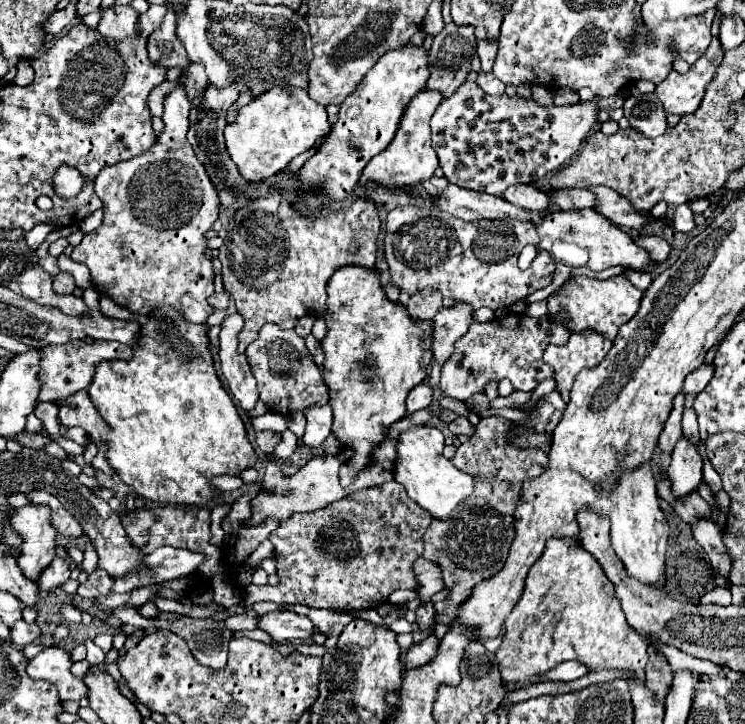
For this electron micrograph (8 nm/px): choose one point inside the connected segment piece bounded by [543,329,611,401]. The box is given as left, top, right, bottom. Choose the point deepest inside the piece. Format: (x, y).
(585, 349)

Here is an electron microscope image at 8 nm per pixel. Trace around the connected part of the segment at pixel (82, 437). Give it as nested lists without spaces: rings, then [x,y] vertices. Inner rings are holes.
[[[71,427],[71,429],[67,431],[67,437],[73,439],[75,443],[79,443],[83,449],[87,449],[87,445],[89,445],[89,437],[87,437],[87,433],[85,433],[81,427]]]

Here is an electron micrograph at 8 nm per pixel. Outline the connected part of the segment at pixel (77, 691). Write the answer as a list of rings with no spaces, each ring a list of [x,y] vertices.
[[[43,647],[43,651],[27,663],[27,675],[31,679],[51,681],[61,699],[83,699],[89,695],[89,687],[83,677],[71,673],[71,653],[61,647]]]

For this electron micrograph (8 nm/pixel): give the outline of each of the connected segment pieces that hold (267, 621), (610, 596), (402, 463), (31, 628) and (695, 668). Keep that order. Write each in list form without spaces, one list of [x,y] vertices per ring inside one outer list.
[[[273,611],[257,617],[257,627],[267,631],[275,641],[285,639],[307,639],[315,633],[313,623],[293,611]]]
[[[549,539],[543,557],[531,567],[527,575],[527,585],[523,597],[511,611],[505,621],[505,635],[497,655],[499,671],[505,683],[525,683],[533,677],[545,675],[549,669],[557,667],[563,661],[575,659],[585,663],[589,671],[621,671],[631,673],[633,681],[645,685],[645,665],[647,665],[647,637],[635,633],[621,609],[619,599],[615,597],[611,581],[605,577],[601,565],[587,553],[581,545],[571,545],[567,539]]]
[[[419,425],[401,433],[397,449],[399,449],[399,457],[393,469],[395,481],[401,483],[407,489],[407,495],[423,509],[427,509],[433,519],[447,521],[453,509],[473,493],[475,477],[469,473],[461,473],[459,469],[455,469],[455,465],[449,459],[443,457],[445,439],[437,427]]]
[[[23,619],[15,623],[15,629],[11,629],[11,641],[15,645],[19,645],[19,647],[25,647],[25,645],[37,641],[39,635],[41,635],[39,633],[39,627],[35,623],[33,625],[27,625]]]
[[[653,643],[655,647],[659,647],[659,651],[667,657],[667,661],[671,663],[673,672],[689,670],[694,674],[718,674],[721,671],[721,667],[709,660],[701,660],[691,655],[681,653],[679,649],[673,649],[669,645],[661,645],[661,643]]]

